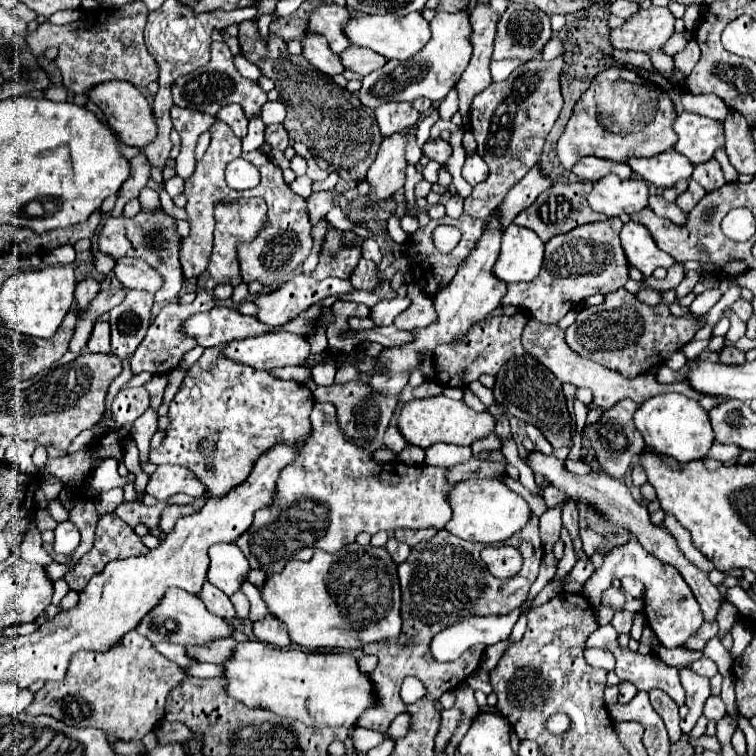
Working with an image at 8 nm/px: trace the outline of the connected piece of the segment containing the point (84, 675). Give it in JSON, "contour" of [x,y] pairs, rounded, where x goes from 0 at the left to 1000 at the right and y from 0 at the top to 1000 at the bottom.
{"contour":[[[169,836],[156,854],[151,854],[146,862],[124,865],[124,862],[103,862],[103,868],[95,868],[90,892],[82,902],[61,902],[56,910],[56,942],[42,944],[66,944],[85,958],[101,960],[101,963],[135,963],[146,974],[156,979],[188,979],[196,968],[204,966],[204,960],[217,950],[217,929],[220,921],[241,907],[241,902],[251,897],[251,892],[238,884],[233,876],[225,876],[217,870],[193,841],[177,836]]]}

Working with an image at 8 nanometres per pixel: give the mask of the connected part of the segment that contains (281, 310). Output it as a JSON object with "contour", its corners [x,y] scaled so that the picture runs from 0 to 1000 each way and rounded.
{"contour":[[[394,362],[389,368],[384,368],[373,381],[368,381],[365,386],[357,386],[357,389],[347,389],[341,392],[336,399],[339,405],[344,407],[341,413],[341,423],[357,429],[357,431],[376,431],[381,429],[384,423],[389,423],[397,413],[407,410],[410,405],[426,399],[429,394],[434,392],[455,392],[455,389],[463,389],[468,386],[468,378],[463,370],[450,370],[450,368],[431,368],[431,370],[418,370],[413,365],[402,365],[402,362]]]}

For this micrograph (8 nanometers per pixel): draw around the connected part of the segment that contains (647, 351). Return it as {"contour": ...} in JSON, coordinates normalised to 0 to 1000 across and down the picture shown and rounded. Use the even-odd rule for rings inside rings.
{"contour":[[[820,381],[802,389],[796,402],[778,405],[765,413],[762,426],[749,437],[749,452],[762,468],[772,474],[812,487],[825,497],[844,497],[865,484],[873,484],[884,471],[910,455],[926,431],[929,429],[915,418],[894,421],[886,415],[884,405],[857,405],[828,381]]]}

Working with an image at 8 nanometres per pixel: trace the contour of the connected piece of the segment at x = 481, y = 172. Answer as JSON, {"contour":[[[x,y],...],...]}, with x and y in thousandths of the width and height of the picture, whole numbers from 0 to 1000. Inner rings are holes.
{"contour":[[[619,204],[616,214],[614,214],[614,222],[611,222],[611,233],[627,246],[627,243],[643,238],[646,220],[643,220],[643,214],[632,204]]]}

